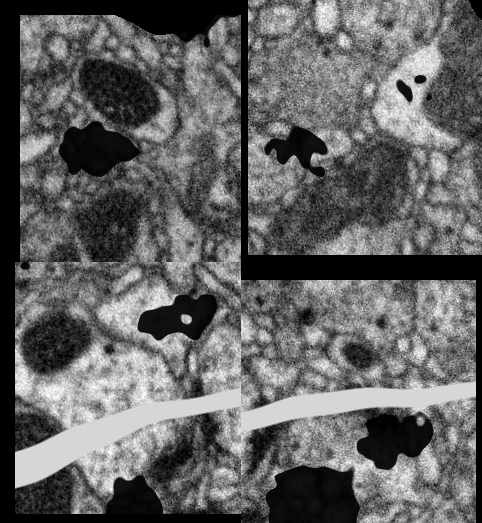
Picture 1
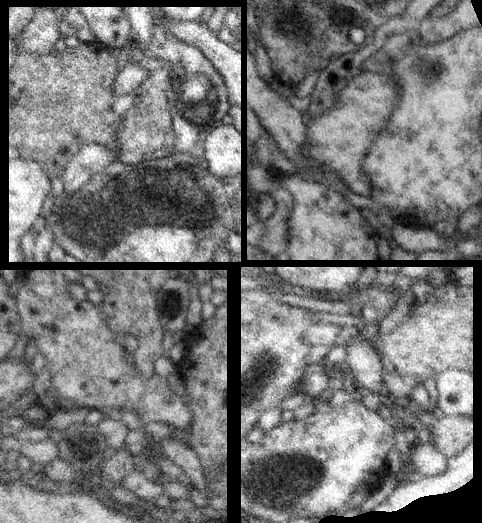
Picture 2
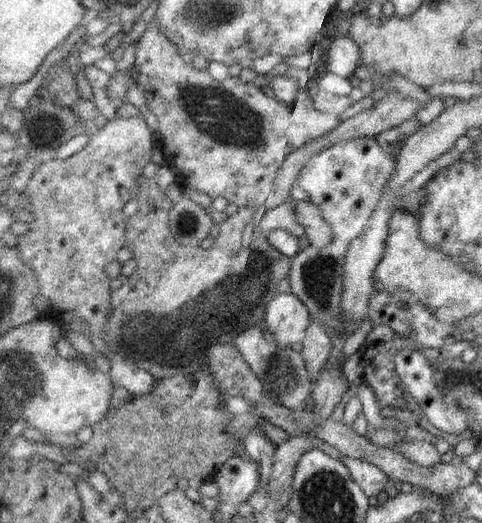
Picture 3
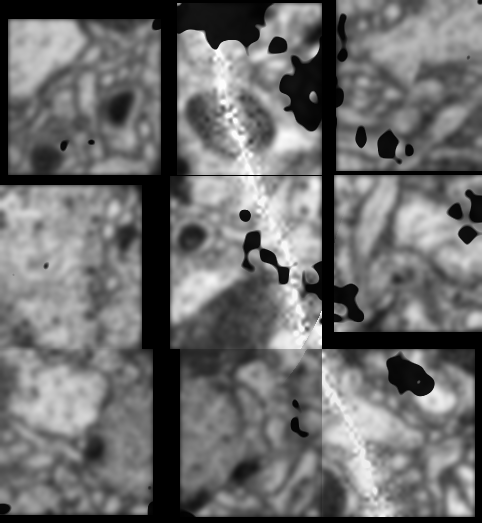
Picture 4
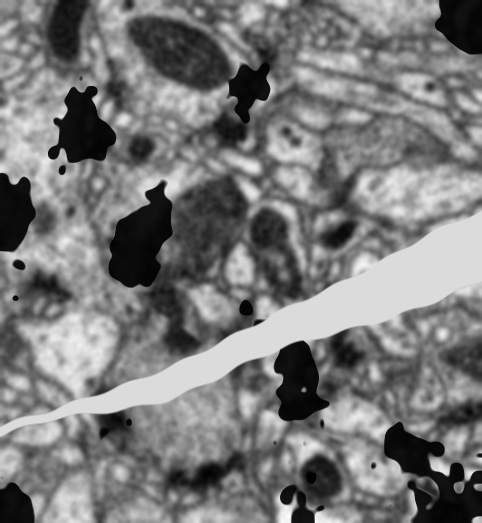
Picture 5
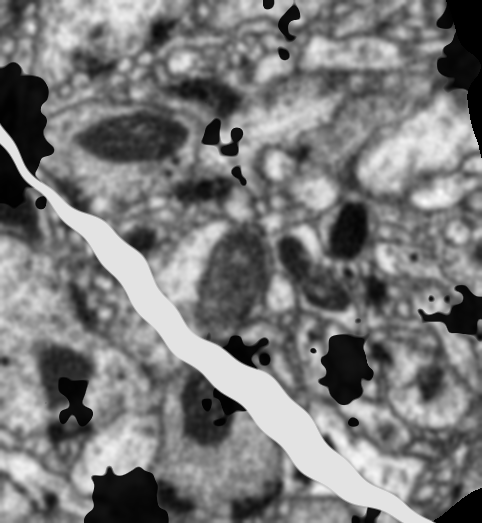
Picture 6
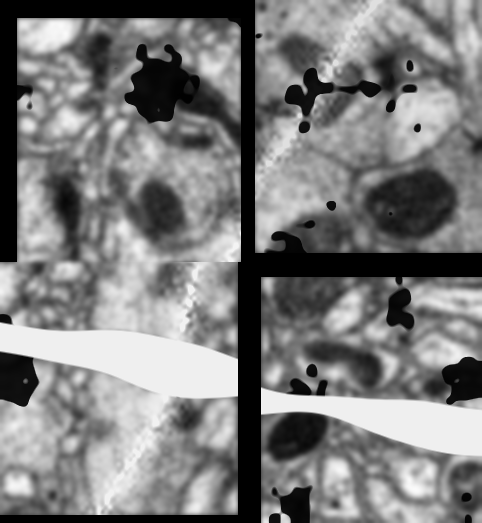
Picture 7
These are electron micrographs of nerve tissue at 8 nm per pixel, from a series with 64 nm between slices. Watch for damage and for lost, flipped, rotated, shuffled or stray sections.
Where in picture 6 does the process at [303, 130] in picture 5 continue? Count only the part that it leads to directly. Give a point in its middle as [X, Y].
[277, 165]

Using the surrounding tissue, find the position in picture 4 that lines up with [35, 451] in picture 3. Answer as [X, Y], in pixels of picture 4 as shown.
[21, 453]

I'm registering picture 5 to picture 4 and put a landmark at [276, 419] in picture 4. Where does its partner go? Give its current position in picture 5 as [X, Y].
[248, 411]

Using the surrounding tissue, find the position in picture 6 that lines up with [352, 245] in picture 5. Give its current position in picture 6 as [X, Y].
[365, 241]

